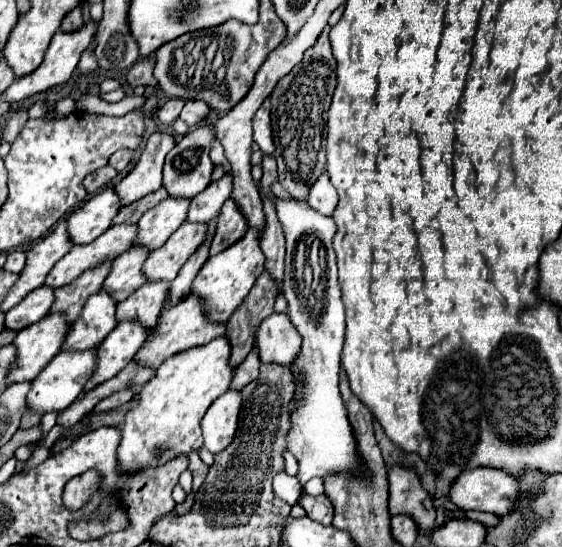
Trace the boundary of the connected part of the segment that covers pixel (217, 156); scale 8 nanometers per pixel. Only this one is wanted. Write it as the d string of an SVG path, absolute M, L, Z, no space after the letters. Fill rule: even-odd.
M215 140L210 152L210 158L214 164L221 164L222 167L224 167L224 173L226 173L226 175L230 175L230 173L232 173L232 167L230 167L230 163L228 163L222 152L224 152L224 149L220 141Z

